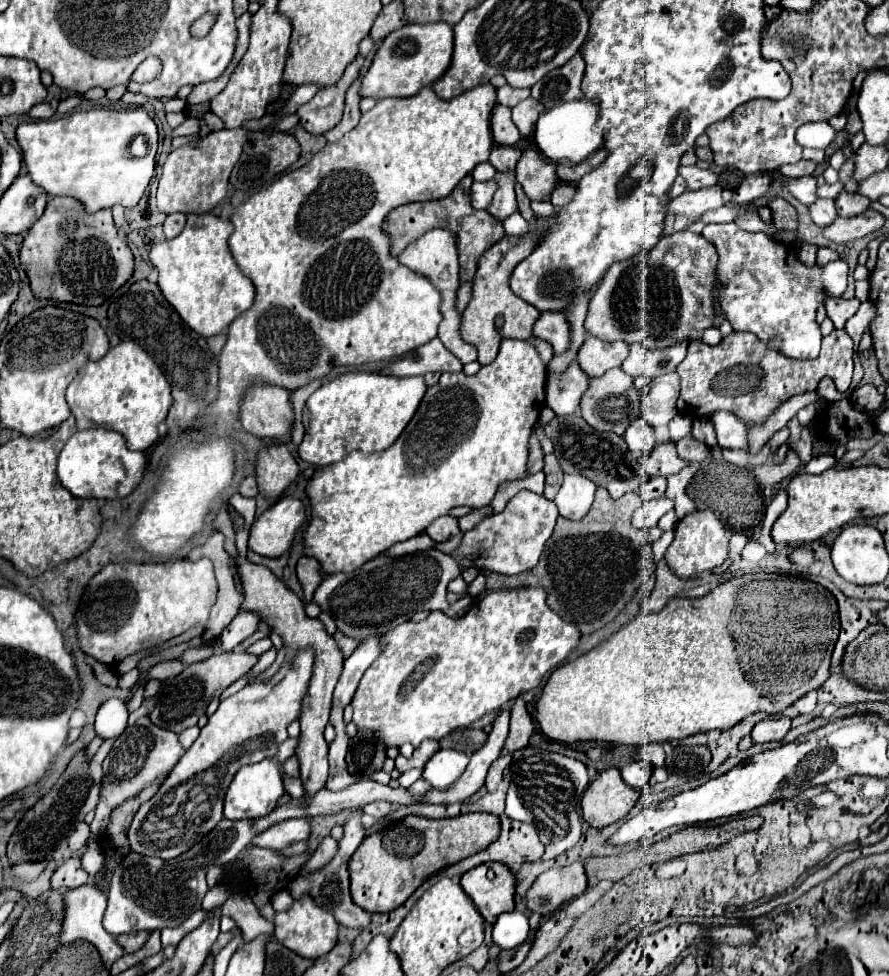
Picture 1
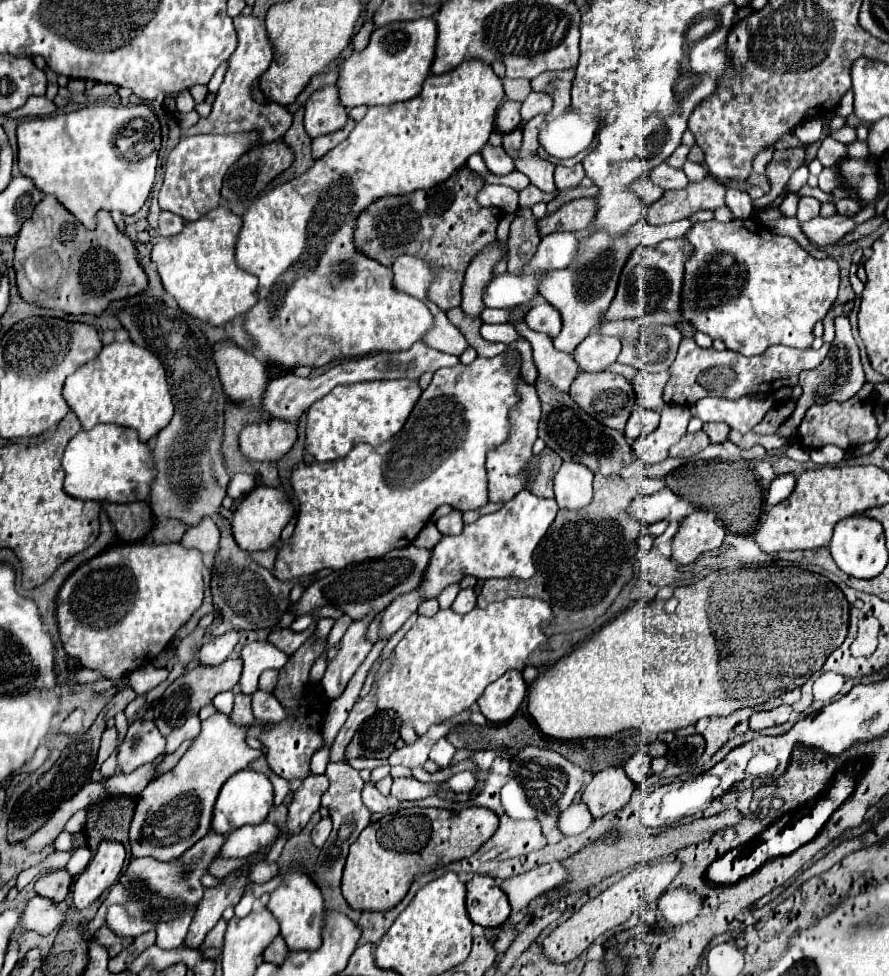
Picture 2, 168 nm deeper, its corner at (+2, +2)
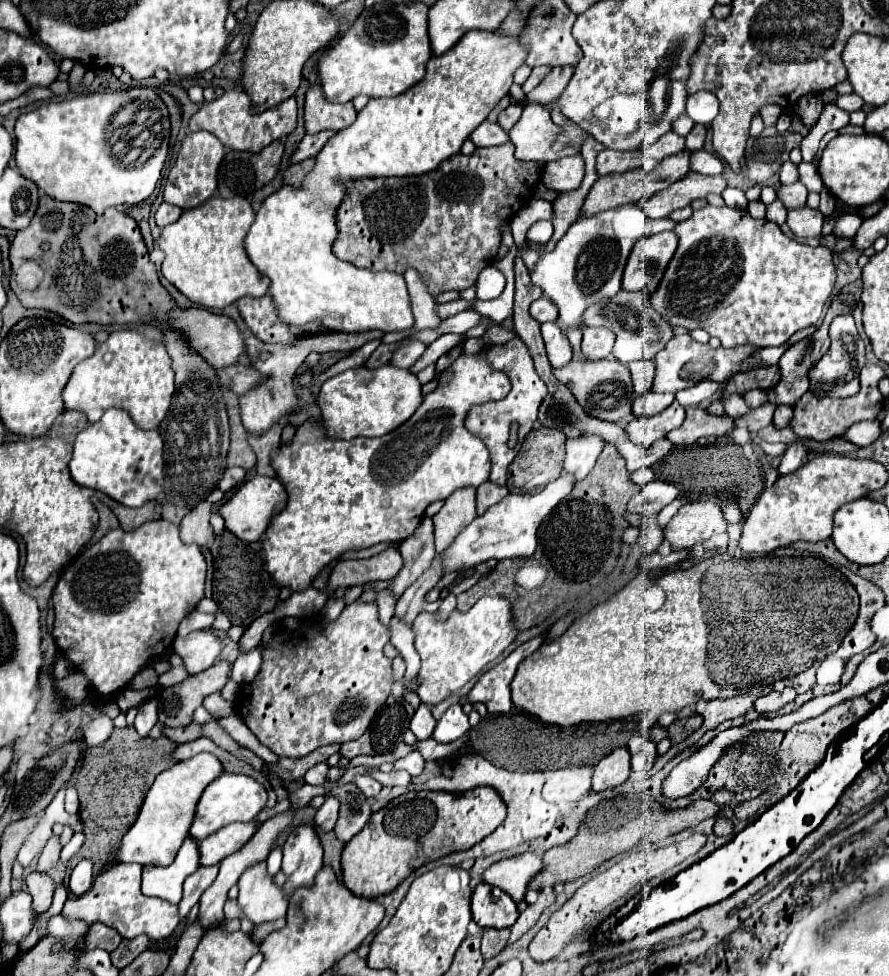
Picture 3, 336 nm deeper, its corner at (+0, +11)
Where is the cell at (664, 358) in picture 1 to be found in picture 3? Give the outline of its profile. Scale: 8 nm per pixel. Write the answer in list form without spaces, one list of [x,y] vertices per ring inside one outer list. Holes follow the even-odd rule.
[[[623,289],[621,293],[617,293],[617,297],[613,297],[613,301],[605,301],[605,305],[593,305],[593,309],[587,309],[585,325],[587,323],[607,327],[617,335],[613,355],[623,365],[629,365],[639,359],[653,359],[661,349],[665,349],[671,337],[675,337],[673,327],[649,305],[645,293],[625,293]]]

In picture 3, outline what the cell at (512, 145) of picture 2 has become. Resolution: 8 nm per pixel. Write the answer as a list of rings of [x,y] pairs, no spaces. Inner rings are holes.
[[[511,103],[505,111],[501,111],[497,123],[499,123],[505,131],[509,131],[509,129],[519,121],[521,113],[523,113],[523,105],[521,105],[521,103]]]

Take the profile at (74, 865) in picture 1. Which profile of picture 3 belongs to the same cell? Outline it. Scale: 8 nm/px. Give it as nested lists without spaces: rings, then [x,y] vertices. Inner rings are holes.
[[[31,873],[25,883],[27,883],[29,893],[33,895],[35,913],[47,911],[51,907],[53,893],[55,893],[55,887],[57,887],[57,883],[53,881],[53,877],[47,875],[47,873]]]

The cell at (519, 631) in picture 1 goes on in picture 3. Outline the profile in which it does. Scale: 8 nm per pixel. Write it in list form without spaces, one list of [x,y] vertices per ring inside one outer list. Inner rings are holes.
[[[485,595],[481,597],[469,611],[459,611],[455,609],[447,619],[439,619],[437,613],[421,611],[413,623],[415,631],[415,649],[421,657],[421,669],[419,669],[419,687],[417,695],[425,705],[437,705],[445,701],[449,695],[457,693],[465,683],[469,683],[475,675],[483,671],[489,663],[493,663],[519,635],[519,629],[513,621],[513,603],[507,597],[497,597],[497,595]]]

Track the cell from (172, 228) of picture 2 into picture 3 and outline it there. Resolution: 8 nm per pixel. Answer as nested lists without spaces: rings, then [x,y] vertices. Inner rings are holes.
[[[161,203],[161,207],[157,209],[157,213],[155,213],[155,221],[157,221],[157,225],[163,229],[165,225],[171,225],[171,223],[175,223],[179,217],[181,217],[181,209],[179,207],[173,207],[173,205],[169,205],[169,203]]]

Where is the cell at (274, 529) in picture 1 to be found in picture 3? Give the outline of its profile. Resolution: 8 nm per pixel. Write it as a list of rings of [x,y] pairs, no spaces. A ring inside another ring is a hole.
[[[255,475],[237,489],[237,493],[219,509],[219,513],[225,519],[225,527],[233,535],[237,535],[241,541],[253,543],[265,535],[271,519],[275,515],[279,515],[285,509],[285,505],[287,505],[287,493],[285,493],[285,487],[281,485],[281,481],[275,477]]]

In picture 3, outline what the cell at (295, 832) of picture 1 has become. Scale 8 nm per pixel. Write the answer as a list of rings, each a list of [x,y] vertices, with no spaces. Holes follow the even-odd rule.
[[[237,821],[219,829],[211,837],[203,839],[199,847],[201,865],[219,865],[227,855],[243,847],[255,835],[257,827],[259,827],[257,821],[249,821],[249,823]]]

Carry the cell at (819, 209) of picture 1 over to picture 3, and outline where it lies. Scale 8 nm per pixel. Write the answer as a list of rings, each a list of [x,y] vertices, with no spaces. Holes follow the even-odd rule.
[[[793,183],[793,185],[783,185],[779,191],[777,191],[777,197],[785,203],[785,207],[791,211],[791,209],[799,209],[799,207],[805,207],[807,205],[807,187],[801,185],[801,183]]]

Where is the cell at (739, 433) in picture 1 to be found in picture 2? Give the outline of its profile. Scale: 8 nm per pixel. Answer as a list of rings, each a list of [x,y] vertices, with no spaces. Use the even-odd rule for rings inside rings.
[[[753,394],[739,400],[707,396],[691,406],[691,414],[701,418],[703,422],[725,422],[733,430],[745,434],[763,420],[763,416],[771,410],[773,402],[775,400],[771,394]]]

